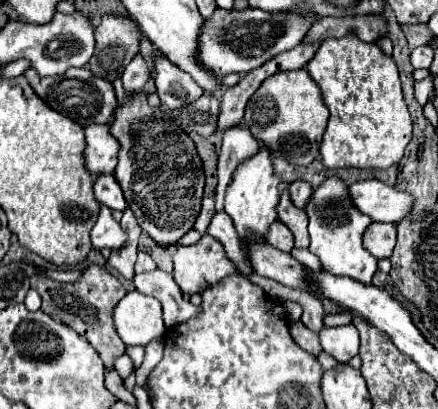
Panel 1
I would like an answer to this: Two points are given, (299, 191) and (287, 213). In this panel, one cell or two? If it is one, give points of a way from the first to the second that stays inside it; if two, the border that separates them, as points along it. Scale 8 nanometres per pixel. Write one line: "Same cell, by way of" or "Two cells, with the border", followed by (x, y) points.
Two cells, with the border (285, 188), (289, 191), (292, 203), (296, 207), (299, 207), (300, 209), (304, 210)

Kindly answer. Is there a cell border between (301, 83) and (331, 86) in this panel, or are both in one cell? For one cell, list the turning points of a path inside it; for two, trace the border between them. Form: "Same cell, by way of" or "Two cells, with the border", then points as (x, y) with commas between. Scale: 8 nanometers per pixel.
Two cells, with the border (306, 68), (311, 78), (316, 81), (318, 87), (322, 90), (324, 103), (329, 109), (327, 129), (319, 148), (319, 158)

